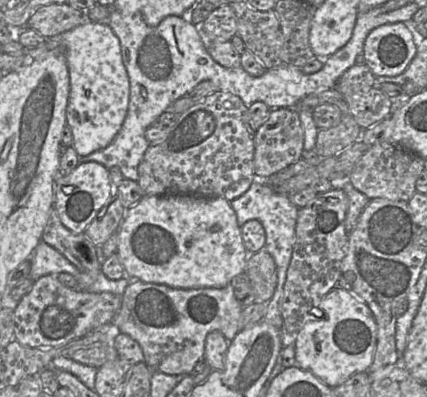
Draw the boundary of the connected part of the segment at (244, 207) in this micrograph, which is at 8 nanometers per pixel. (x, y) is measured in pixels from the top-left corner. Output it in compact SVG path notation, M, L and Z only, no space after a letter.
M254 174L254 181L250 188L240 197L231 202L237 221L242 227L249 220L258 220L263 225L266 232L265 249L273 257L277 267L277 286L272 299L268 303L263 321L275 326L281 330L282 341L284 335L282 333L283 319L281 315L281 301L284 294L284 284L287 277L288 267L292 258L294 245L296 242L296 224L299 208L291 203L289 194L277 193L274 189L265 184L268 178L260 178Z

